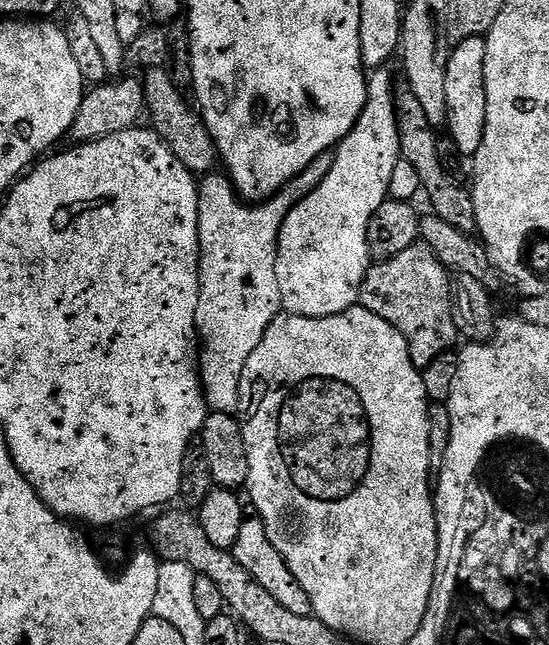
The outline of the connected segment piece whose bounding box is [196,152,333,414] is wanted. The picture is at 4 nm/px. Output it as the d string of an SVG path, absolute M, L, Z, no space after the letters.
M323 152L318 158L289 182L275 198L253 206L240 199L240 193L227 175L212 172L205 175L198 188L198 238L200 239L200 297L196 311L196 331L200 349L200 385L204 388L204 401L214 412L240 411L240 383L242 370L246 370L246 358L254 354L258 342L266 334L270 322L281 315L278 290L278 242L280 231L288 217L294 198L309 196L322 184L332 166L332 152Z

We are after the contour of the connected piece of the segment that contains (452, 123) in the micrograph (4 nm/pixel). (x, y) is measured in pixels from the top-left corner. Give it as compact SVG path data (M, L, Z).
M468 38L455 45L448 53L446 66L446 106L448 122L446 132L461 157L475 157L478 146L486 134L486 39Z

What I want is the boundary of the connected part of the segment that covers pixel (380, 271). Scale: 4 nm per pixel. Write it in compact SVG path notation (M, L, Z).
M417 242L414 246L410 246L410 250L402 250L402 254L373 263L369 267L360 287L358 304L359 307L378 314L378 318L386 318L386 322L390 322L390 326L394 326L394 330L398 330L398 334L406 338L414 366L423 370L426 366L430 366L430 362L434 362L434 358L451 353L452 343L458 340L455 315L452 313L452 285L453 277L438 260L434 250L423 242Z

